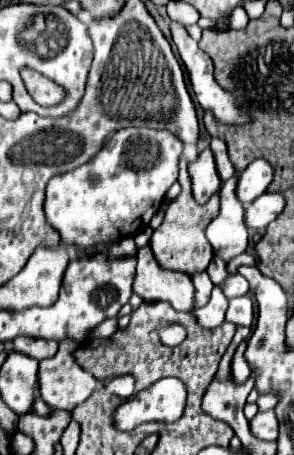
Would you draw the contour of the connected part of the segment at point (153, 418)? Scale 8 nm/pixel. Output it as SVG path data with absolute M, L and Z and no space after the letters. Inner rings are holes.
M163 377L119 403L113 411L113 425L119 431L131 431L141 423L173 423L183 413L185 397L183 381Z

